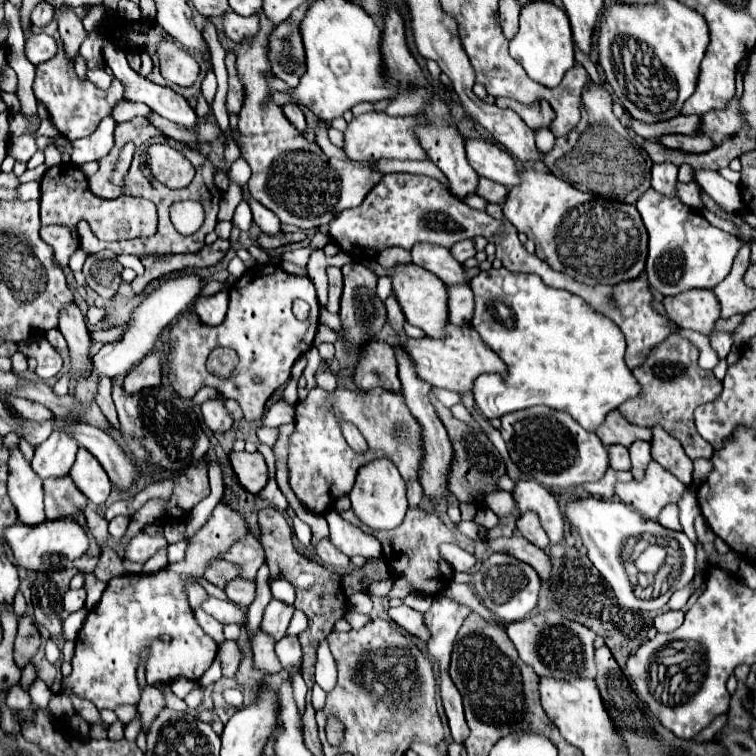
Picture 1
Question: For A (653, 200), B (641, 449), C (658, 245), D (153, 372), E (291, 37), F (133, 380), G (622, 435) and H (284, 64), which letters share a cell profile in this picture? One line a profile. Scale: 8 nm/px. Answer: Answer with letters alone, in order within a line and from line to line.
A C
B
D F
E H
G

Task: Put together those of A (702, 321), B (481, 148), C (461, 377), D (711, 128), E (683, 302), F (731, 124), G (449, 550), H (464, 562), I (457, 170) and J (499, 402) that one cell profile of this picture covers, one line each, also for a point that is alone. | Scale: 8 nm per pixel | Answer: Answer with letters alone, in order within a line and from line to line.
A E
B
C
D F
G H
I
J

